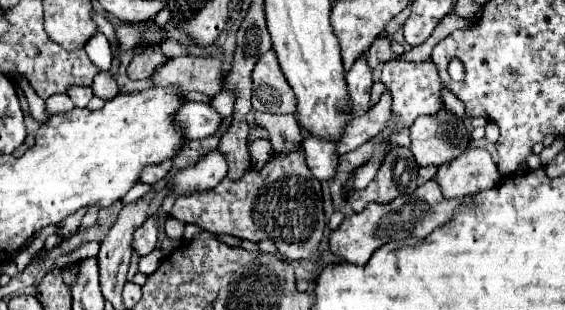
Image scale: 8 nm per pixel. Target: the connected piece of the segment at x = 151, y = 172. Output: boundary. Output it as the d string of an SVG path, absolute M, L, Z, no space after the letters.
M163 160L157 166L143 166L139 180L145 184L155 184L171 170L171 166L173 166L173 160Z

